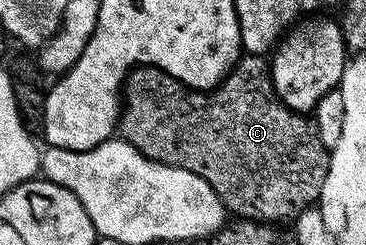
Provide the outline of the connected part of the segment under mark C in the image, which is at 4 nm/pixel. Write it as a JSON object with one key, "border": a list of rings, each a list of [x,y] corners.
{"border":[[[245,54],[238,57],[233,64],[233,69],[226,74],[221,85],[211,90],[192,90],[178,80],[172,78],[165,70],[160,70],[158,66],[142,66],[140,64],[129,71],[125,78],[123,87],[123,105],[119,119],[119,134],[124,141],[129,142],[143,156],[147,156],[156,162],[162,162],[175,168],[183,168],[187,172],[195,172],[219,196],[221,203],[225,205],[226,211],[237,218],[250,218],[252,222],[267,222],[278,224],[277,222],[292,223],[303,211],[310,209],[320,199],[323,180],[327,180],[327,168],[329,167],[330,147],[319,140],[316,121],[308,113],[287,108],[273,93],[273,79],[271,77],[271,66],[260,54]]]}

